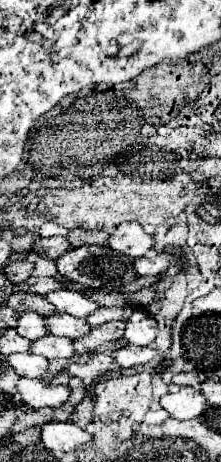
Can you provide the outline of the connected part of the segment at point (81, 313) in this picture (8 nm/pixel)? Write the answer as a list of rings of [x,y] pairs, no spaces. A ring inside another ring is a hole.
[[[57,290],[57,292],[49,292],[45,296],[59,312],[67,312],[71,316],[77,318],[87,318],[91,316],[91,312],[95,312],[99,308],[97,302],[93,302],[89,296],[85,296],[83,292],[75,292],[75,290]]]

